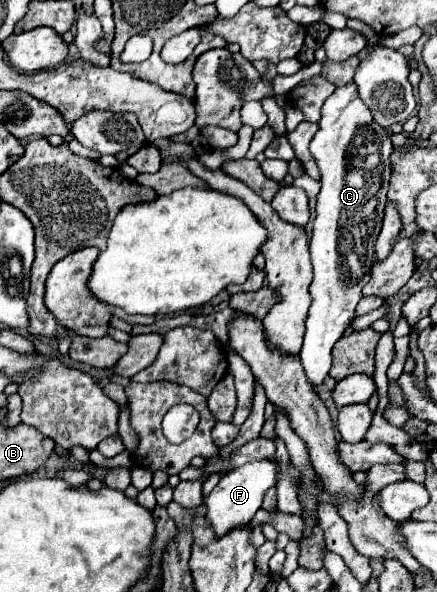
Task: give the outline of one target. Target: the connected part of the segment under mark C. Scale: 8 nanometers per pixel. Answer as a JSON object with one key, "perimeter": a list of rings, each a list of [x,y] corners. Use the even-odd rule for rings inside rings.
{"perimeter":[[[351,81],[343,87],[337,87],[333,95],[323,103],[319,131],[311,139],[309,145],[311,155],[317,161],[321,173],[321,191],[317,195],[317,219],[313,223],[313,237],[311,237],[311,261],[313,261],[313,283],[309,287],[311,293],[311,307],[307,317],[307,333],[301,347],[303,359],[301,365],[313,389],[317,391],[323,385],[325,377],[331,369],[331,349],[335,341],[343,335],[347,323],[355,315],[357,303],[363,299],[363,287],[371,279],[371,267],[375,263],[375,239],[381,231],[383,209],[387,203],[387,189],[389,189],[389,175],[391,175],[391,161],[389,155],[393,151],[391,139],[387,129],[381,125],[373,125],[373,115],[369,107],[359,99],[357,85]]]}

